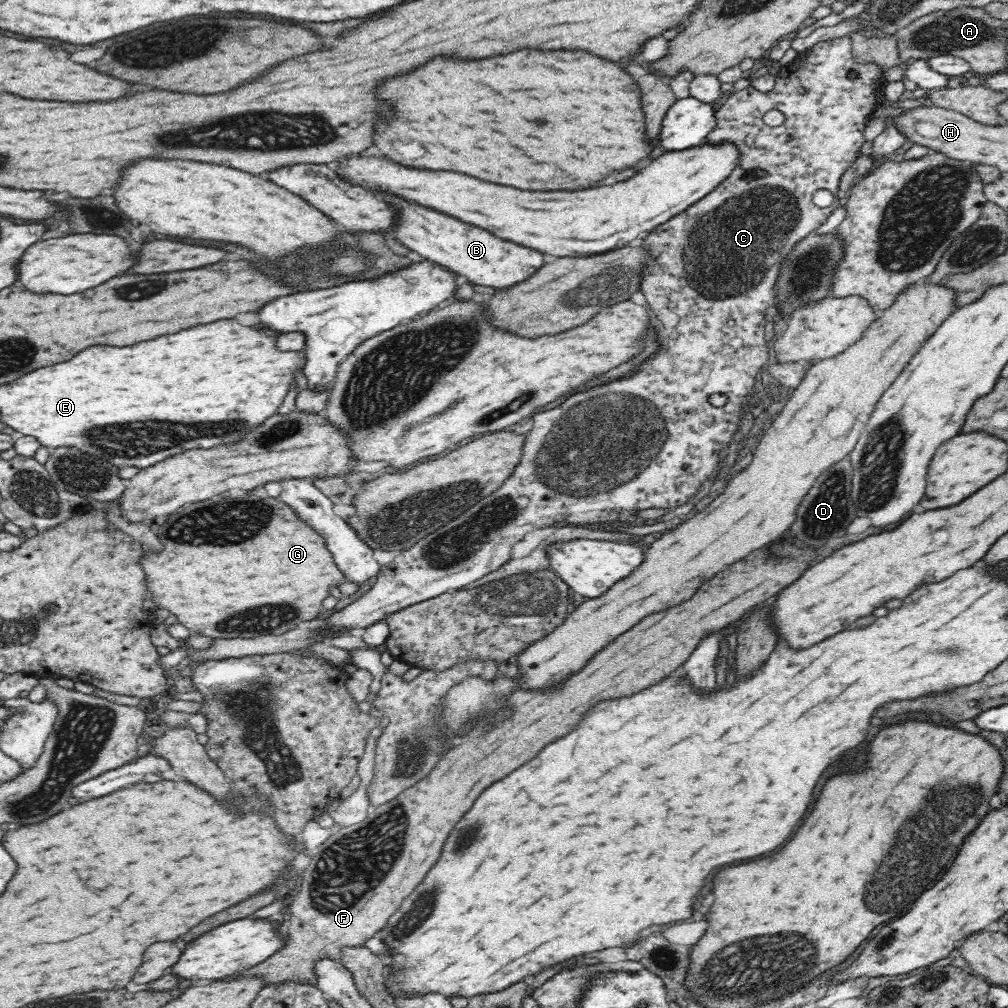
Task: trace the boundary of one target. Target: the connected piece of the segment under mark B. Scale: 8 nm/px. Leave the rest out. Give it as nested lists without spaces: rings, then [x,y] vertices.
[[[392,196],[392,207],[398,206],[398,220],[396,220],[396,238],[409,248],[414,254],[425,260],[435,262],[458,277],[464,276],[471,283],[482,286],[492,286],[496,290],[505,290],[524,282],[532,274],[538,272],[544,264],[544,253],[516,244],[473,224],[462,222],[453,216],[440,214],[431,208],[414,206],[410,202],[398,200]]]

